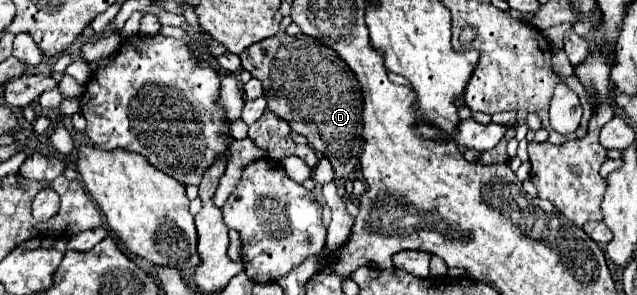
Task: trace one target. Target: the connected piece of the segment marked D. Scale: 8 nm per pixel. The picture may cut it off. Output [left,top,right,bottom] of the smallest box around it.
[240,31,362,179]

